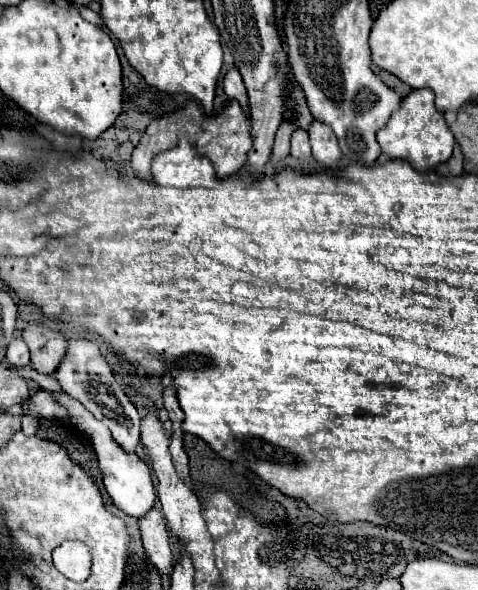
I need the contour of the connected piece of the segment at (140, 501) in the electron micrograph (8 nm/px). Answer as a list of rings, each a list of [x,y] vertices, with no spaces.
[[[57,391],[57,393],[51,393],[55,397],[55,401],[65,407],[69,411],[69,417],[71,417],[71,423],[85,433],[85,437],[91,439],[95,451],[97,451],[97,457],[99,457],[99,469],[101,469],[101,475],[103,475],[103,485],[105,485],[105,491],[109,493],[111,501],[115,503],[117,509],[121,509],[123,513],[131,515],[131,517],[137,517],[141,519],[145,513],[149,513],[153,509],[153,503],[155,503],[155,487],[153,487],[153,481],[151,481],[151,473],[149,473],[149,467],[145,461],[141,461],[135,453],[125,453],[113,439],[111,439],[111,433],[109,429],[97,421],[89,411],[85,411],[85,407],[73,399],[71,395],[67,395],[65,391]]]

